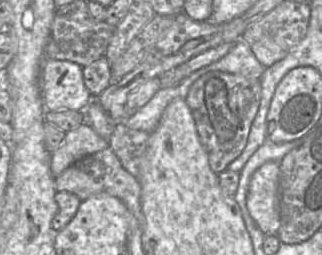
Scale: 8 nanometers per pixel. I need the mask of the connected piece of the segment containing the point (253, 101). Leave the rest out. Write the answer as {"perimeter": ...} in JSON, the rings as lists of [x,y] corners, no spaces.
{"perimeter":[[[211,71],[202,75],[189,87],[185,101],[191,110],[200,142],[208,154],[209,165],[215,173],[226,171],[228,165],[244,150],[252,122],[259,109],[260,98],[259,79],[250,79],[220,71]]]}

